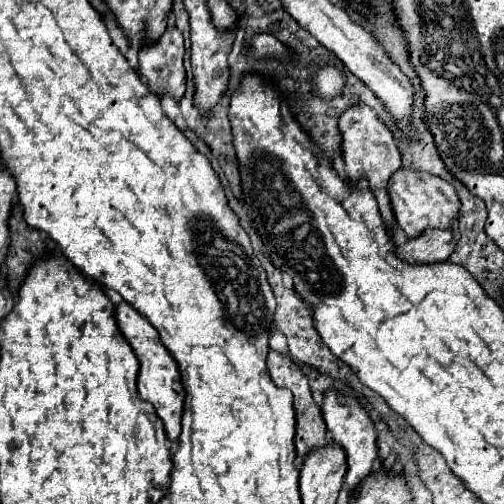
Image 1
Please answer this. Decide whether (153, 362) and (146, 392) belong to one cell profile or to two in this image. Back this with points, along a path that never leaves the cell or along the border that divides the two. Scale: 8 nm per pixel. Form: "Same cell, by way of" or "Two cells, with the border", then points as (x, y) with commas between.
Same cell, by way of (149, 392)

